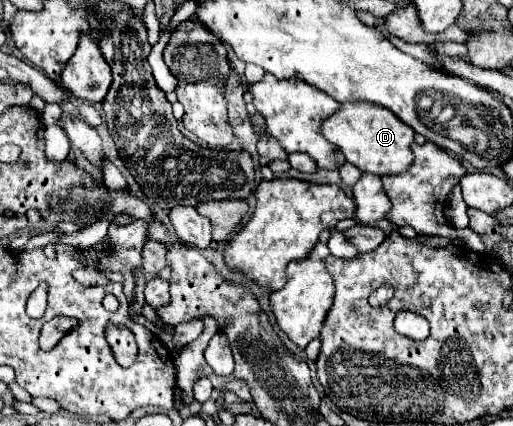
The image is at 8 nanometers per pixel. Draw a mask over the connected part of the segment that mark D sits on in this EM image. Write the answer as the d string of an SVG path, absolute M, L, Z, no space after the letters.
M342 102L340 108L328 116L324 122L322 122L322 134L326 140L330 140L332 144L336 144L346 160L350 164L354 164L358 170L362 172L374 172L378 176L384 176L384 174L398 174L398 172L404 172L414 156L410 154L410 144L414 142L414 130L406 124L402 124L402 120L398 120L388 108L380 106L380 104L370 104L370 102Z

